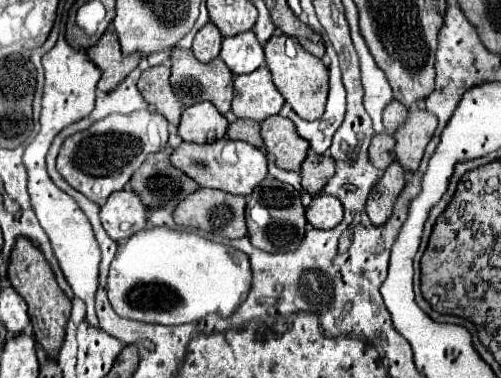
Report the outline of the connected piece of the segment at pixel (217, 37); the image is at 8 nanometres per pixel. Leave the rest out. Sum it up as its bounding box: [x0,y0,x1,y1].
[191,23,223,63]

